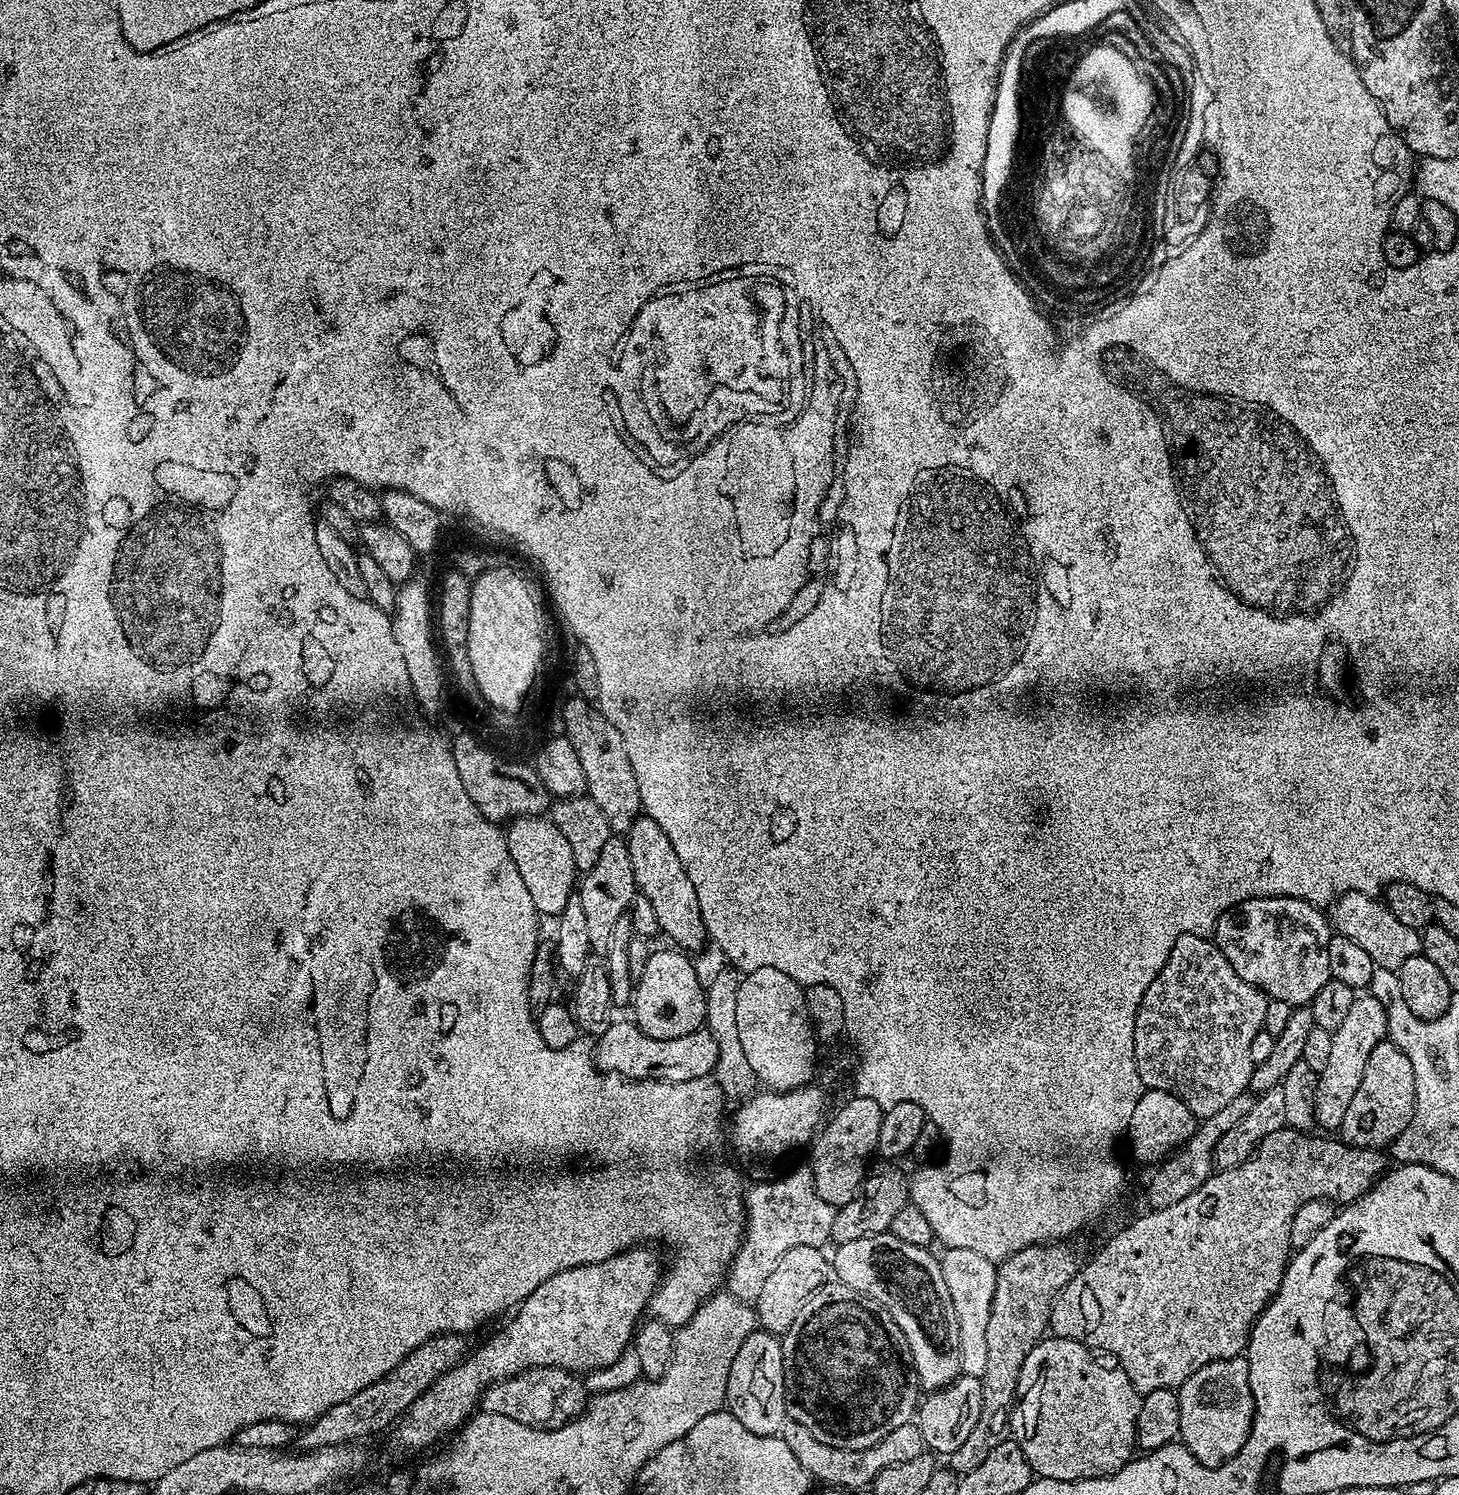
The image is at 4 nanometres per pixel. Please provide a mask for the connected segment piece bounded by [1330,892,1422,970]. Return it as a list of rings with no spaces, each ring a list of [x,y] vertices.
[[[1348,892],[1331,905],[1330,923],[1339,935],[1350,938],[1350,942],[1362,946],[1362,950],[1370,954],[1377,968],[1398,970],[1402,962],[1421,955],[1422,936],[1417,929],[1398,922],[1387,903],[1380,901],[1379,904],[1378,901],[1379,899],[1364,896],[1360,892]]]

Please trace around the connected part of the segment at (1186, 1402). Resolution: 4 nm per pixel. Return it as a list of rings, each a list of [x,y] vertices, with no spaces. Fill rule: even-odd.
[[[1243,1355],[1229,1360],[1212,1360],[1202,1370],[1190,1374],[1178,1389],[1180,1398],[1179,1443],[1188,1447],[1188,1452],[1197,1464],[1216,1468],[1233,1460],[1242,1450],[1252,1433],[1252,1418],[1256,1403],[1250,1390],[1248,1361]]]

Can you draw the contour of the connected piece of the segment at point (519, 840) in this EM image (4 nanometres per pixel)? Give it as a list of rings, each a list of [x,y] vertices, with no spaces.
[[[521,816],[507,825],[506,835],[510,858],[514,858],[514,866],[518,866],[518,874],[522,874],[522,882],[526,885],[530,899],[534,901],[537,913],[541,917],[560,917],[578,884],[574,853],[566,843],[562,830],[558,830],[558,826],[554,826],[551,819]]]

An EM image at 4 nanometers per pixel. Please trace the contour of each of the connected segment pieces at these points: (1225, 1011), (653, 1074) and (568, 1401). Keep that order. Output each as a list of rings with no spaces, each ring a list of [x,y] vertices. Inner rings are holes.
[[[1182,934],[1182,938],[1178,938],[1178,942],[1174,942],[1174,950],[1170,950],[1170,958],[1166,958],[1166,966],[1162,966],[1158,978],[1154,978],[1154,982],[1150,982],[1150,990],[1146,990],[1146,994],[1142,998],[1142,1006],[1138,1006],[1138,1014],[1134,1022],[1134,1058],[1138,1066],[1138,1078],[1143,1082],[1145,1089],[1174,1094],[1197,1118],[1218,1114],[1218,1110],[1230,1106],[1230,1102],[1234,1102],[1234,1098],[1245,1095],[1249,1091],[1248,1083],[1254,1067],[1250,1048],[1253,1045],[1254,1036],[1263,1029],[1268,1002],[1269,999],[1263,992],[1242,982],[1242,978],[1238,978],[1238,974],[1234,974],[1234,966],[1230,966],[1230,962],[1226,962],[1222,950],[1209,937]]]
[[[617,1019],[598,1038],[594,1059],[601,1072],[624,1077],[625,1080],[667,1080],[670,1084],[690,1082],[712,1076],[718,1062],[718,1042],[707,1027],[674,1040],[655,1040],[645,1036],[635,1022]]]
[[[528,1368],[509,1380],[490,1385],[481,1396],[479,1407],[490,1414],[506,1416],[522,1426],[547,1430],[560,1428],[579,1418],[589,1399],[590,1393],[579,1375],[561,1368]]]

